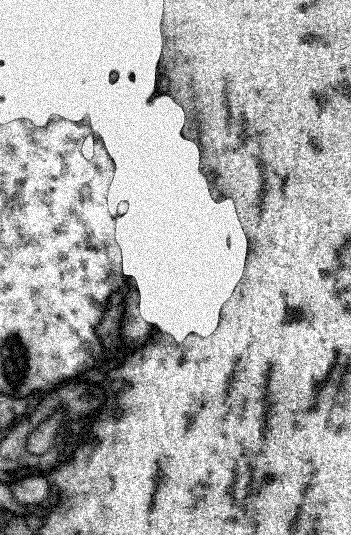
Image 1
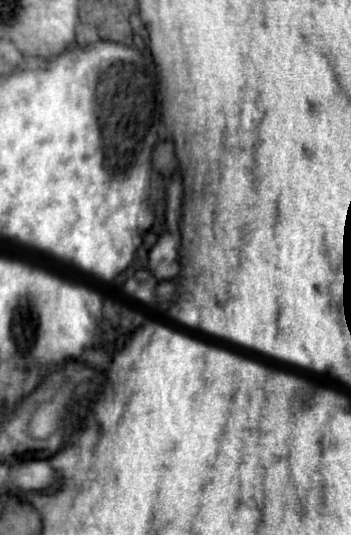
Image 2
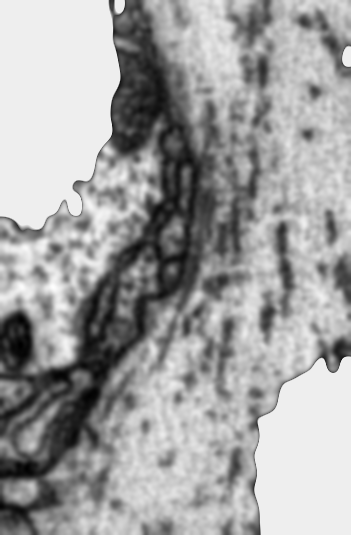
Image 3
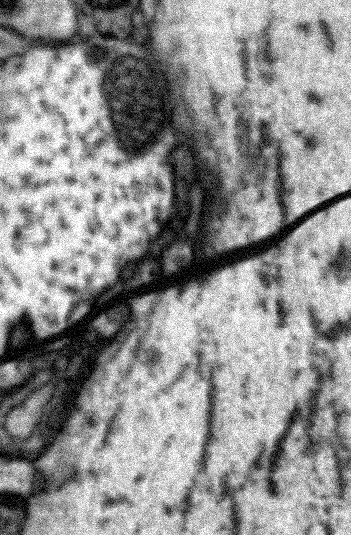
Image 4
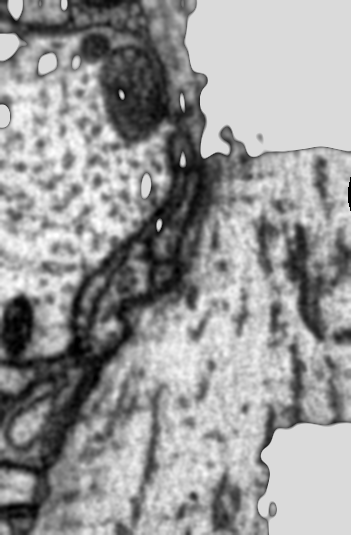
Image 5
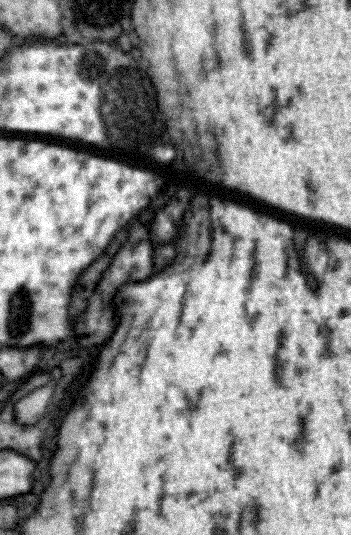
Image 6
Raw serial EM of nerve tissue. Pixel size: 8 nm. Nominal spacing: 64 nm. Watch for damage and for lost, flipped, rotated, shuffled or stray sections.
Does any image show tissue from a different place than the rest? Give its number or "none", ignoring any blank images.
none

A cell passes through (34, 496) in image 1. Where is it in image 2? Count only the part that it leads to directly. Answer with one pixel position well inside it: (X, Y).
(38, 475)

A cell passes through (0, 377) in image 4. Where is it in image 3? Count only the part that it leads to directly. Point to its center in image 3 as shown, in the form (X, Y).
(8, 394)

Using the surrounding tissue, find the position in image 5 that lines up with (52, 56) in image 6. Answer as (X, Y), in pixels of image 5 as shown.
(56, 39)

